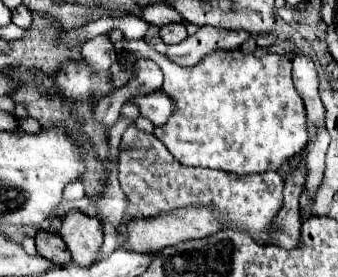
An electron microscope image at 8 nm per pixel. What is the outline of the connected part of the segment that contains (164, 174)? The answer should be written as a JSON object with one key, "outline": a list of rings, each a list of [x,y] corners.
{"outline":[[[129,126],[121,138],[119,182],[129,202],[139,206],[143,218],[191,204],[213,206],[229,220],[229,226],[249,232],[253,240],[261,244],[269,242],[269,224],[283,204],[285,184],[279,172],[239,176],[211,168],[183,166],[171,156],[165,144],[161,144],[153,134],[141,132],[135,126]]]}

